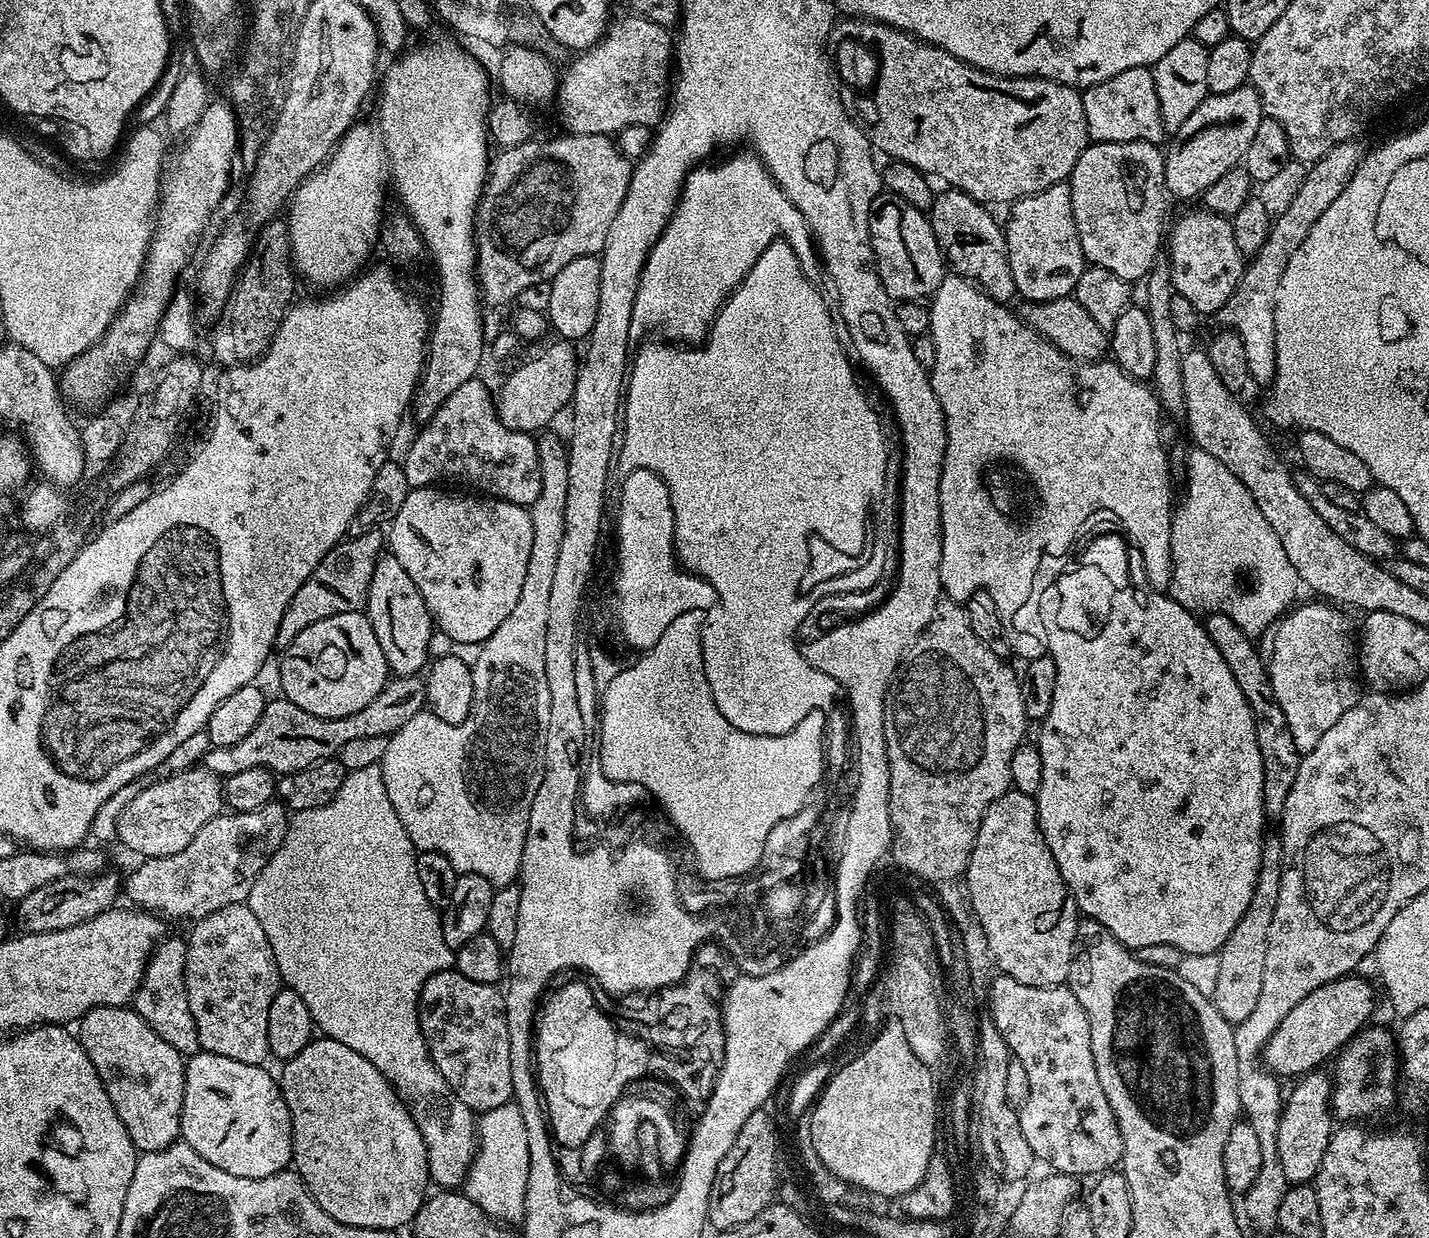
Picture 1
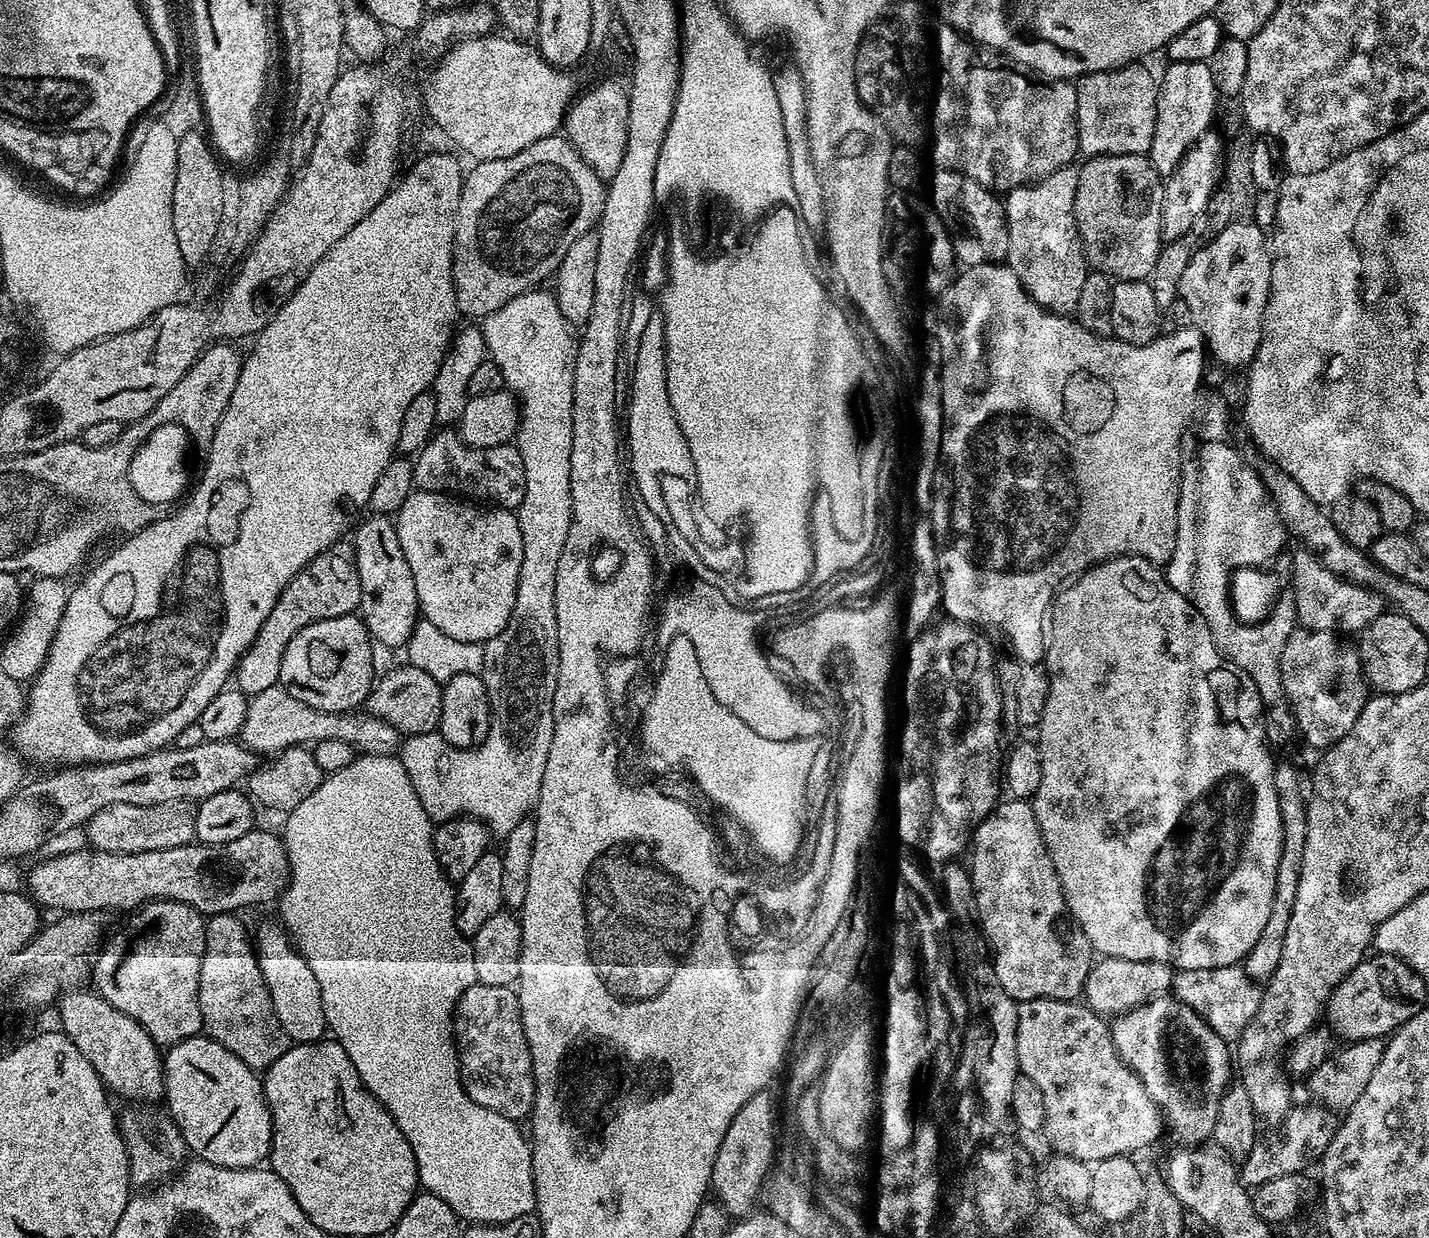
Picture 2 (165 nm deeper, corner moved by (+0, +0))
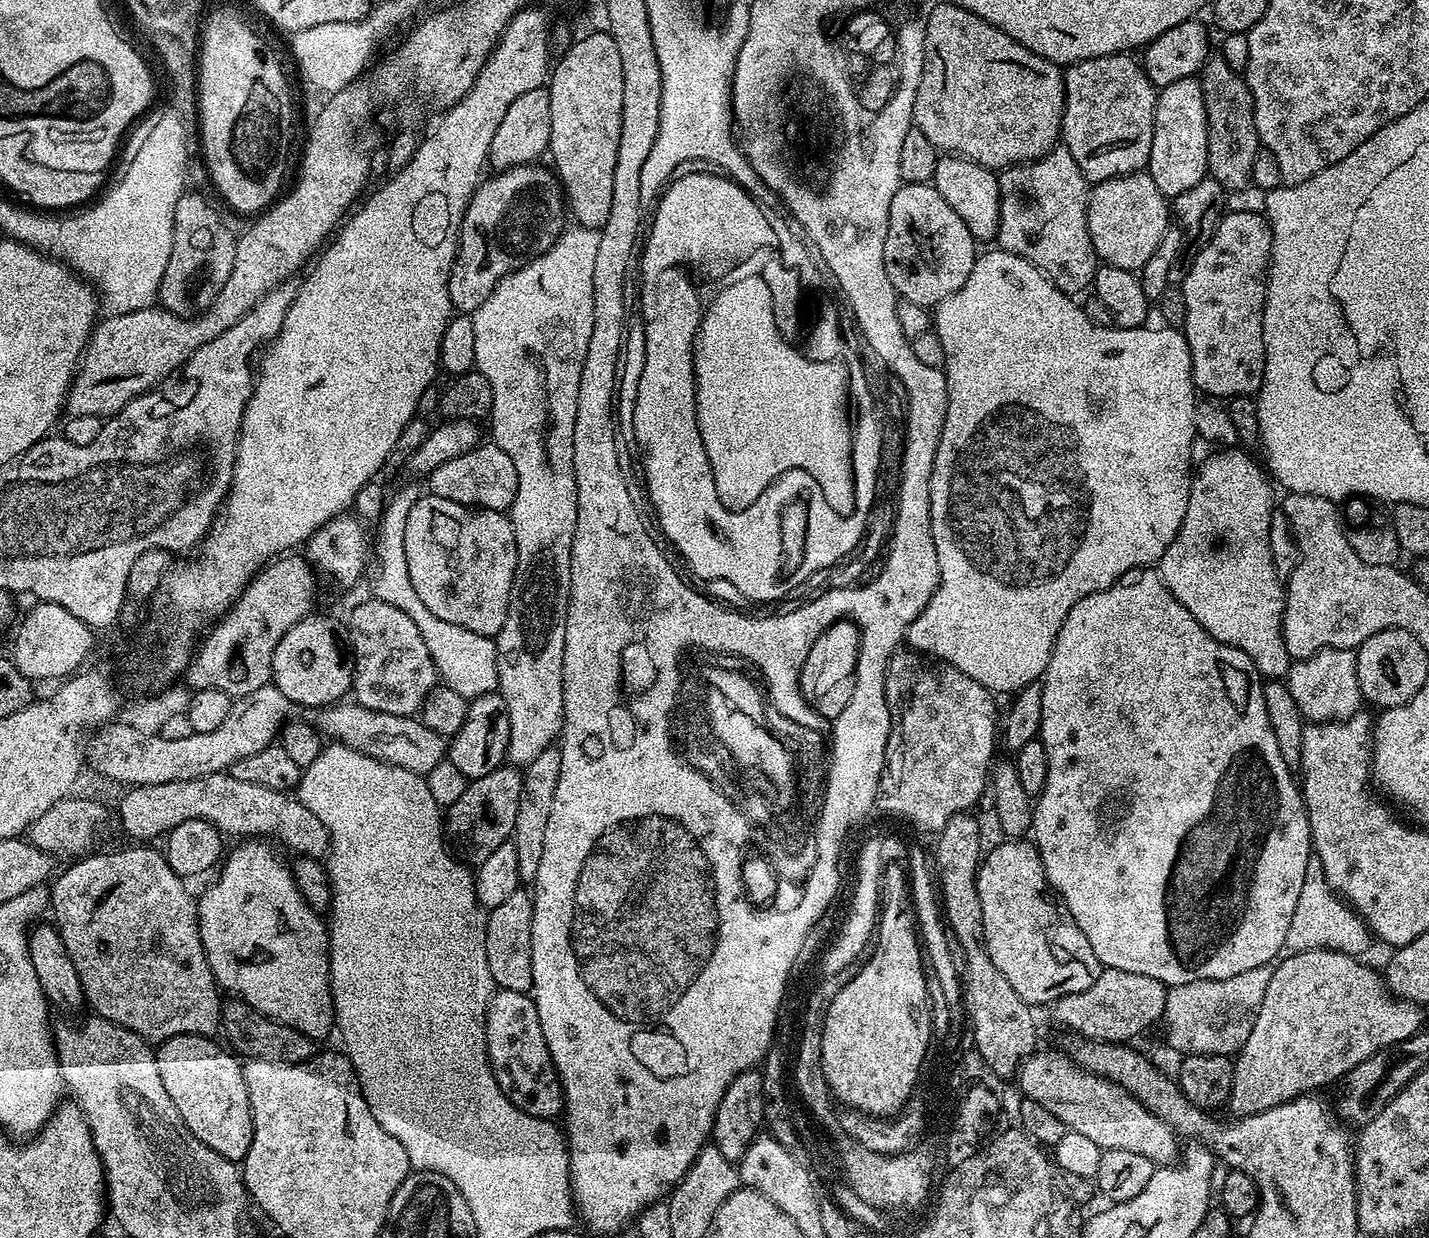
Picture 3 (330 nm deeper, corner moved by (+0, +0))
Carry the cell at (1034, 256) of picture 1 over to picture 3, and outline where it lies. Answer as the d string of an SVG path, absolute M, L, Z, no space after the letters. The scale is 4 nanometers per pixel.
M1057 146L1052 151L1030 160L1026 164L1014 164L1003 169L998 176L1000 182L1000 230L998 244L1005 252L1021 256L1049 276L1063 292L1077 294L1083 288L1093 287L1098 257L1090 242L1088 229L1088 193L1089 181L1084 179L1084 171L1074 162L1070 150Z

